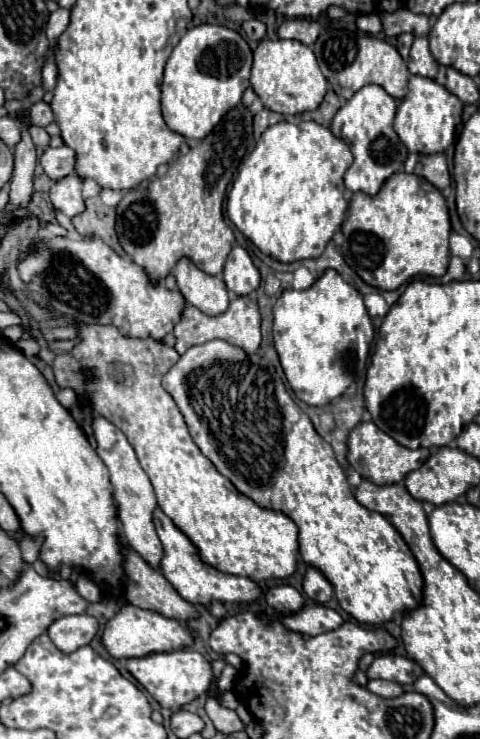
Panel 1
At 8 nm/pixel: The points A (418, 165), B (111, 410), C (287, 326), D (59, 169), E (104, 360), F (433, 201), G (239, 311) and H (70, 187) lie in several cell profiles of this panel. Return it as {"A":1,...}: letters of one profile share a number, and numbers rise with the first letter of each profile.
{"A":1,"B":2,"C":3,"D":4,"E":2,"F":5,"G":6,"H":7}

